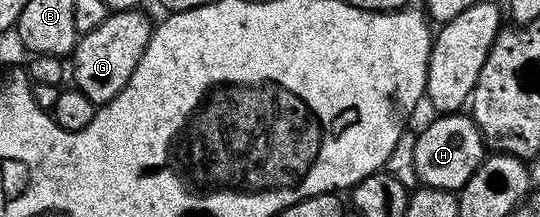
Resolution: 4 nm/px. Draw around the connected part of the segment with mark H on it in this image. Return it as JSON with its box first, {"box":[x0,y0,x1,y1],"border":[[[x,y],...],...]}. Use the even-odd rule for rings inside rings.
{"box":[411,112,485,191],"border":[[[462,112],[448,113],[434,119],[436,121],[429,122],[416,139],[415,146],[411,149],[411,165],[426,188],[458,191],[482,163],[485,142],[474,119],[469,115]]]}

